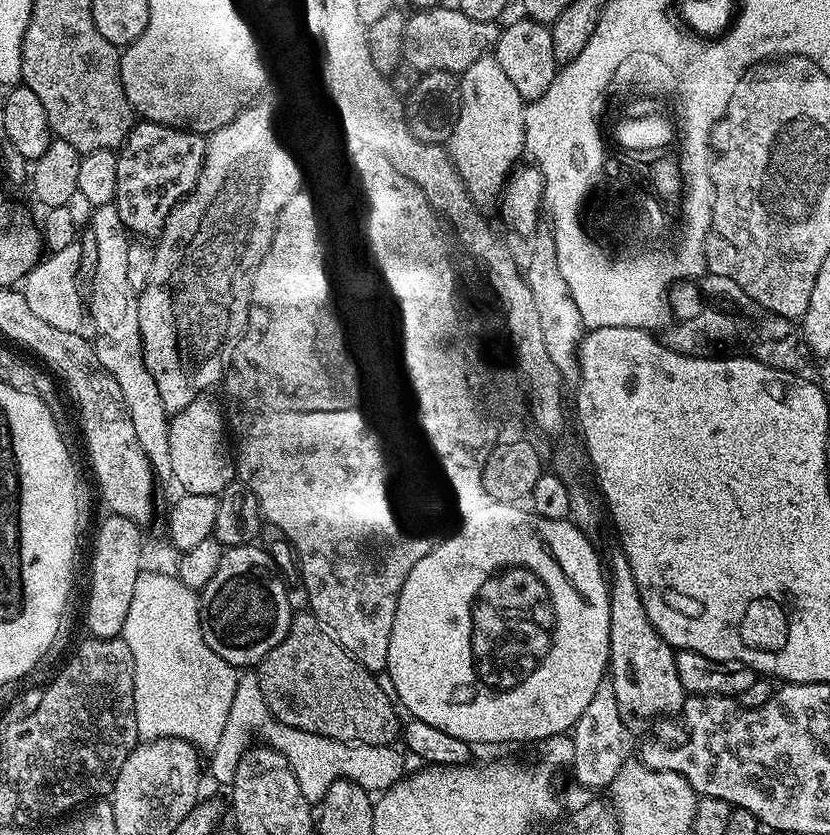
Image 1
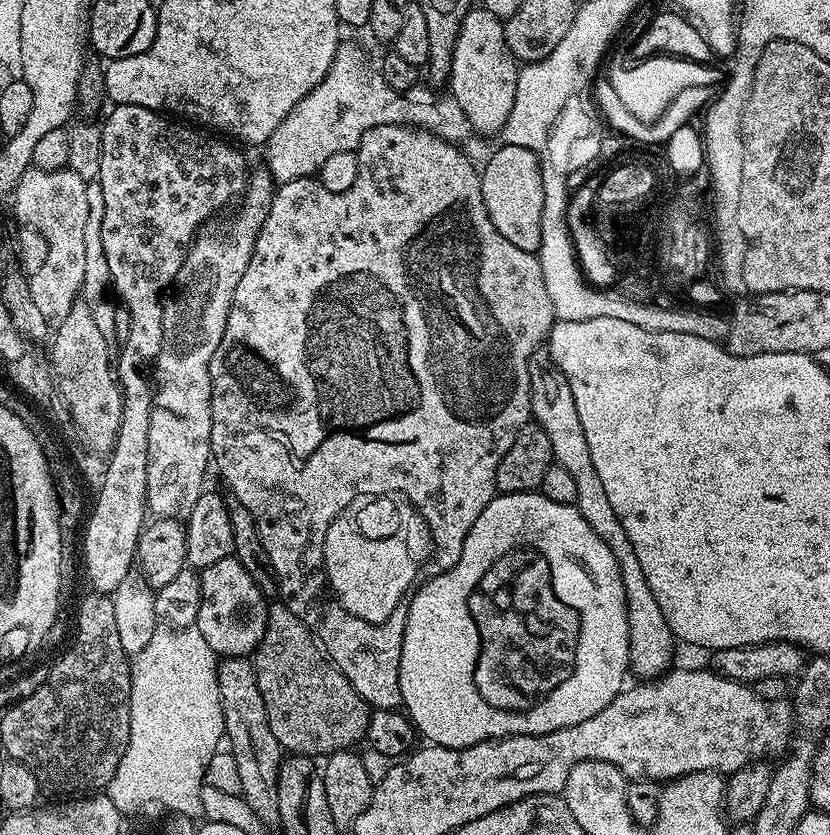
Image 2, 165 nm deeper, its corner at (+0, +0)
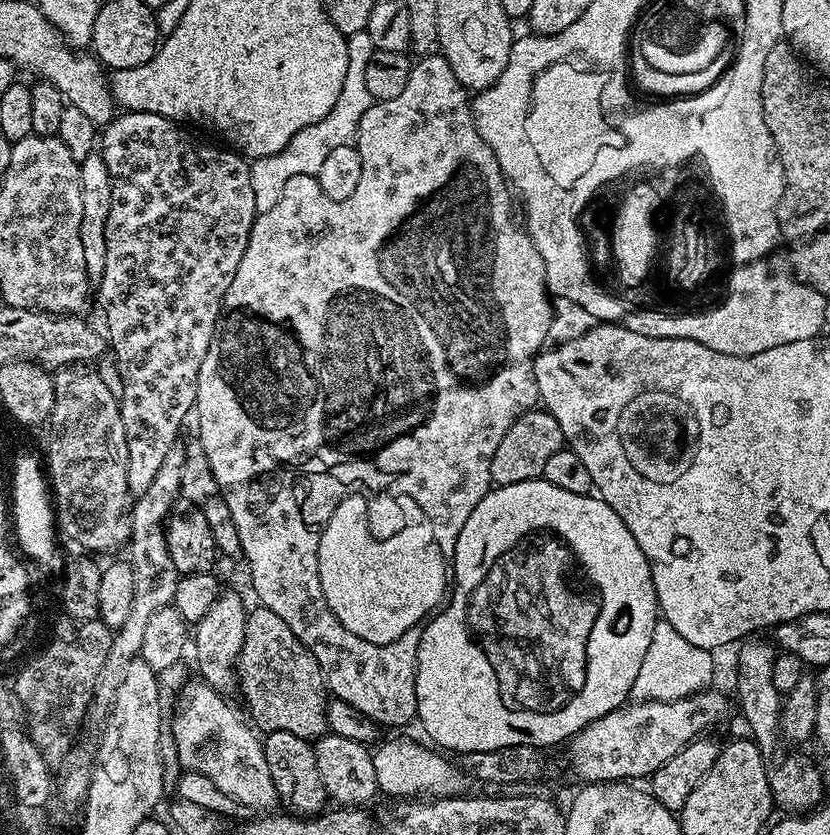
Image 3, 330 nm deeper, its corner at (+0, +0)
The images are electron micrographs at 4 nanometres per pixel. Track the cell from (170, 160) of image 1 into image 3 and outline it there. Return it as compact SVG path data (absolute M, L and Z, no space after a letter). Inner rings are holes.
M124 110L113 116L109 124L103 125L98 136L98 153L105 160L112 176L112 205L105 228L106 264L98 279L100 308L104 311L105 322L108 323L106 336L110 341L111 351L116 356L118 373L122 376L123 393L119 404L123 429L126 432L126 482L133 497L146 494L146 490L150 490L154 474L162 470L166 454L170 454L170 450L177 447L176 438L180 434L180 427L193 411L198 394L198 370L202 366L202 358L206 358L206 350L210 350L212 336L220 322L224 295L226 290L230 290L230 282L238 271L238 262L242 262L242 254L246 254L246 242L250 238L252 223L258 215L254 206L254 190L250 187L249 161L241 153L227 147L215 148L212 144L203 144L188 132L191 131L187 127L181 126L177 121L167 120L164 116Z

